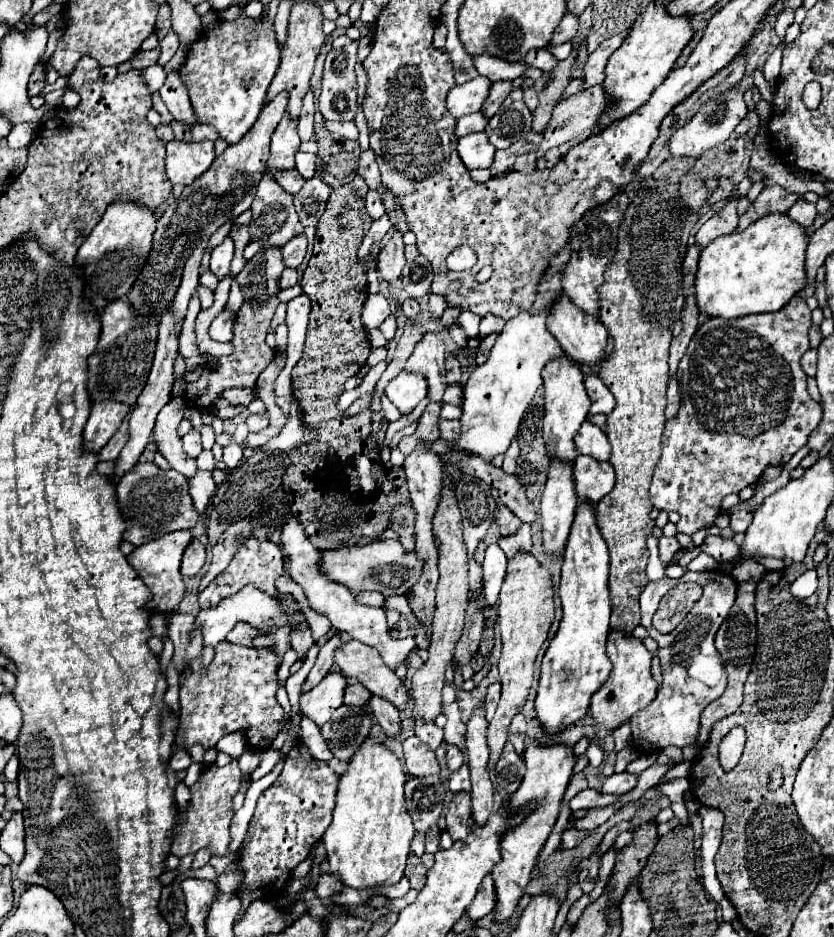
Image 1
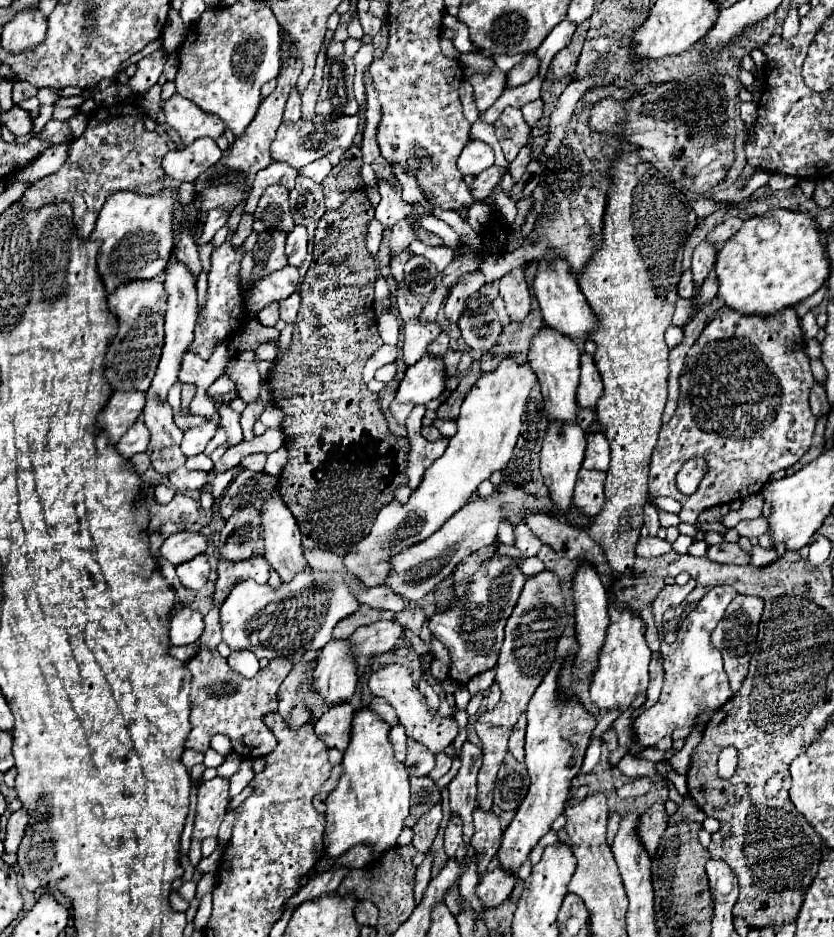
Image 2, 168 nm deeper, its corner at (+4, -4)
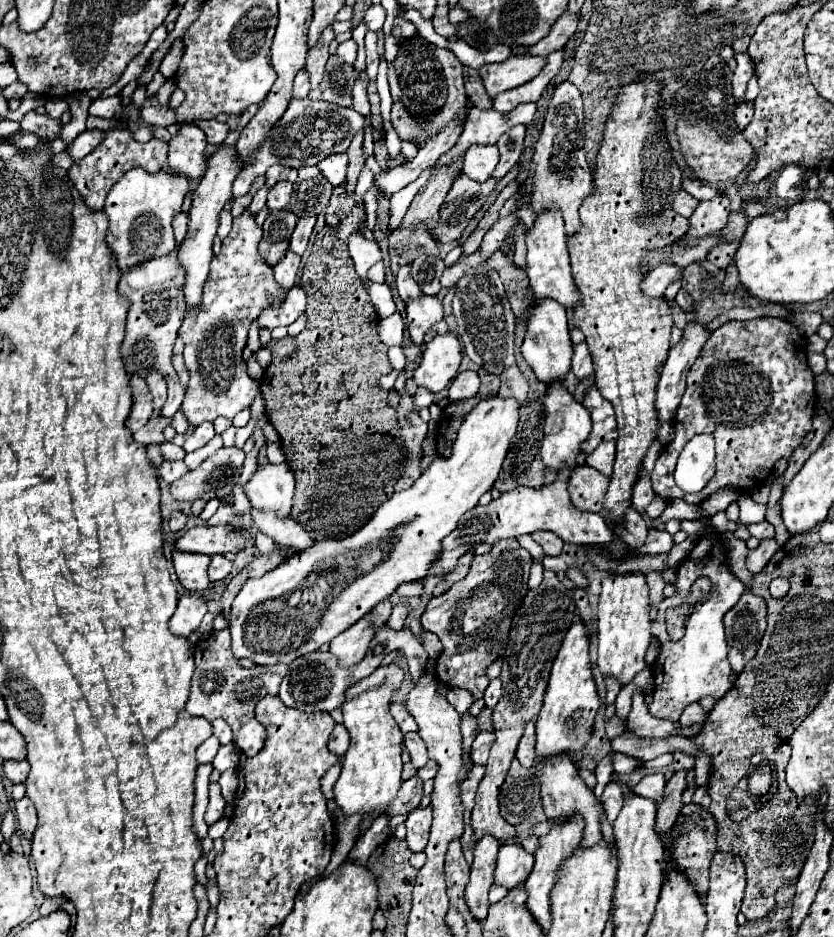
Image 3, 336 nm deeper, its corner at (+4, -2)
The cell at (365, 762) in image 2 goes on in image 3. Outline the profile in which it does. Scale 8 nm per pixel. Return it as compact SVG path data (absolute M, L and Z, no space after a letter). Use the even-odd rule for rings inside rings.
M398 665L378 667L372 675L356 681L346 693L350 701L344 701L344 727L350 733L350 749L344 753L342 773L334 785L334 799L344 817L372 815L376 811L386 813L396 799L402 785L402 759L400 743L402 733L388 711L390 695L400 687L404 673Z

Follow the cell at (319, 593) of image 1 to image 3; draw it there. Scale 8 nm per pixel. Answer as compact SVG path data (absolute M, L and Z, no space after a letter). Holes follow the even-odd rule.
M288 463L258 467L244 487L254 509L274 511L278 517L290 517L294 475Z

